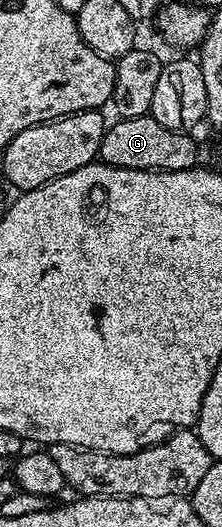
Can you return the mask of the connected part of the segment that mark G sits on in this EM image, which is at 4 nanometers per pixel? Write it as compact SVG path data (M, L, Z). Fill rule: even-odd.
M150 115L147 117L122 117L105 128L99 160L105 165L123 169L161 169L182 171L197 168L196 141L191 132L179 133L162 127Z

